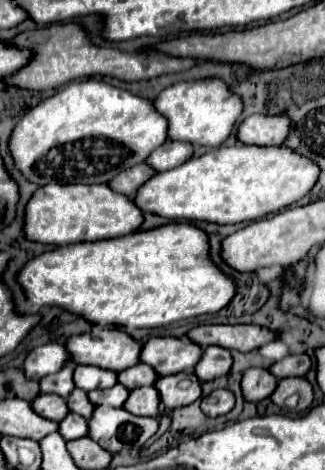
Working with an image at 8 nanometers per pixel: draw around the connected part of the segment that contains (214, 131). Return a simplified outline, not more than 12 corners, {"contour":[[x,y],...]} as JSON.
{"contour":[[222,78],[178,82],[156,108],[170,140],[220,146],[244,110]]}

